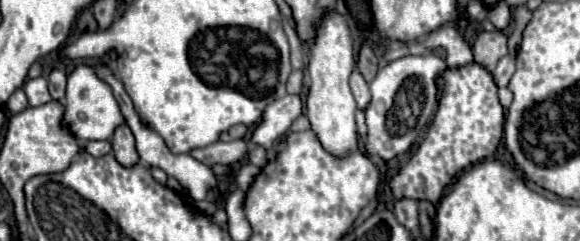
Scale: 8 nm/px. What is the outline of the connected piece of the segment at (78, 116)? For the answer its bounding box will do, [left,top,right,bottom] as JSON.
[63,64,123,140]

